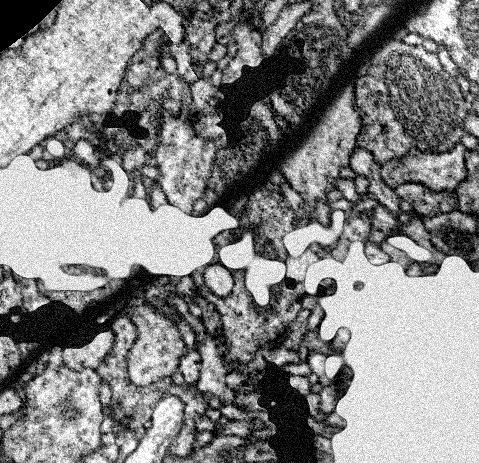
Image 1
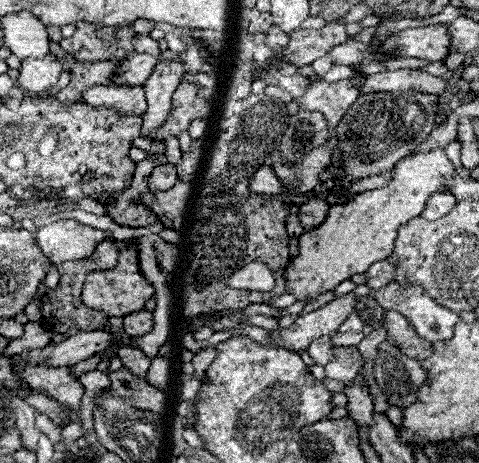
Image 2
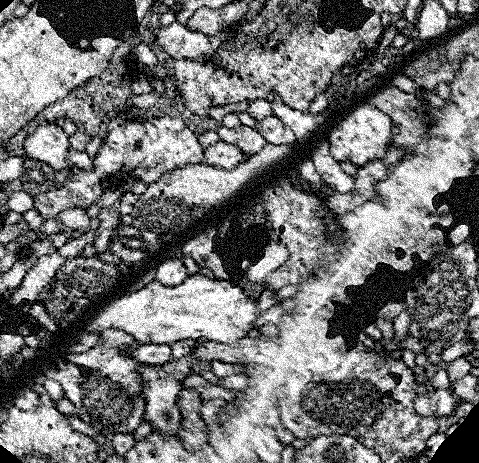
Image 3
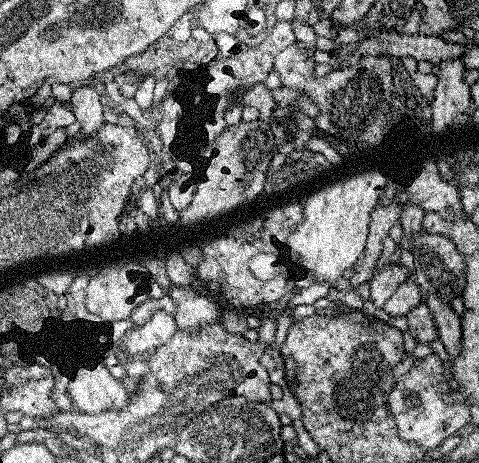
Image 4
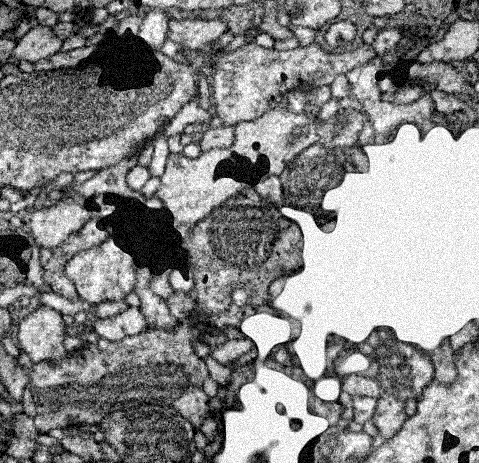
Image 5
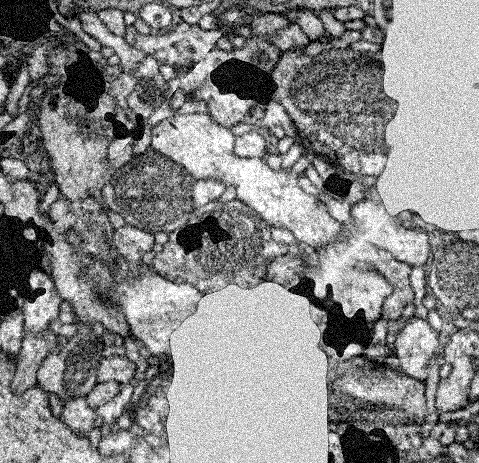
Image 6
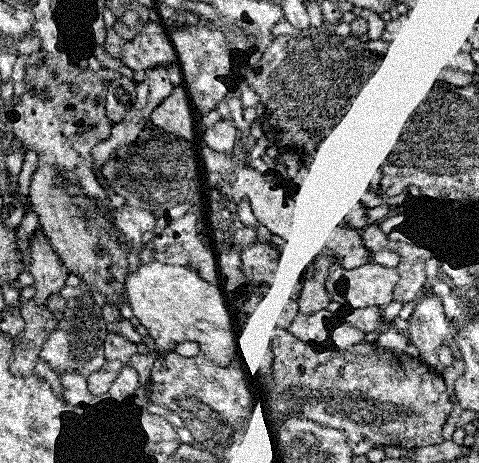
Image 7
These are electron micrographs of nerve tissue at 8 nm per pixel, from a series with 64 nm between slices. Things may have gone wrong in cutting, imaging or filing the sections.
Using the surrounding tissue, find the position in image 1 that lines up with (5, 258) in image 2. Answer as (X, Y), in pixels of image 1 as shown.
(58, 398)

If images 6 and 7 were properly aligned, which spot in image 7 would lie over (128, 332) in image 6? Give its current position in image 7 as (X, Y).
(125, 309)

